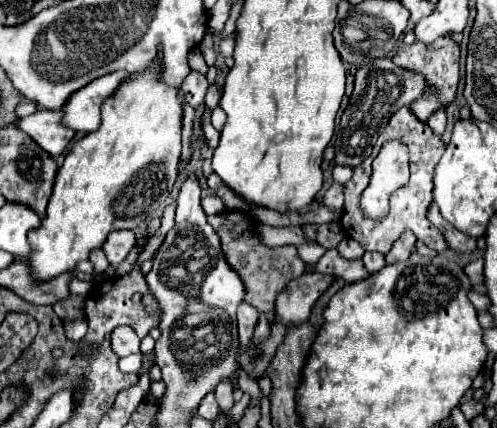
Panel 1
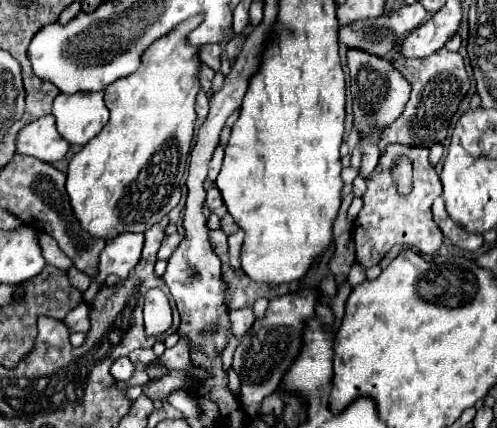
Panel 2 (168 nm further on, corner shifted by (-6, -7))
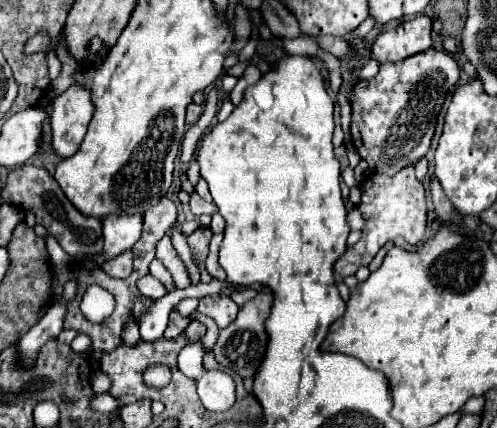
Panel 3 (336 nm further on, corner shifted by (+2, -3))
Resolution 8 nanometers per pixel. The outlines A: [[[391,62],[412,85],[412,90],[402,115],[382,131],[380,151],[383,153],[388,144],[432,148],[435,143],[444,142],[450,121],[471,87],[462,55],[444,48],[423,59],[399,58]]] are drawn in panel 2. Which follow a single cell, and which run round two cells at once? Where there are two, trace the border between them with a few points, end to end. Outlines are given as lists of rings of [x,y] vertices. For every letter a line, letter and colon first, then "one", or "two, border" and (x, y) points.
A: one

